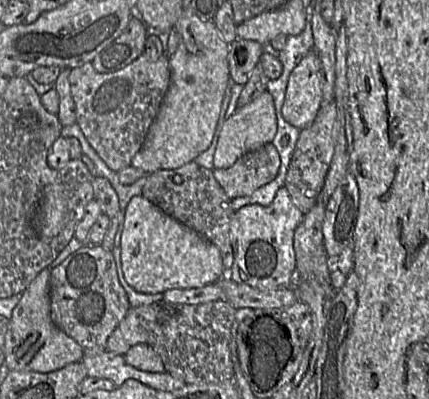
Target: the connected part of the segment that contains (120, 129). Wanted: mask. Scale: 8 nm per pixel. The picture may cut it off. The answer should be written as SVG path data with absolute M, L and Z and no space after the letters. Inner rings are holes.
M141 55L113 73L99 73L91 63L69 71L71 95L75 103L76 124L98 156L113 171L131 165L158 114L171 82L169 56L152 59Z

